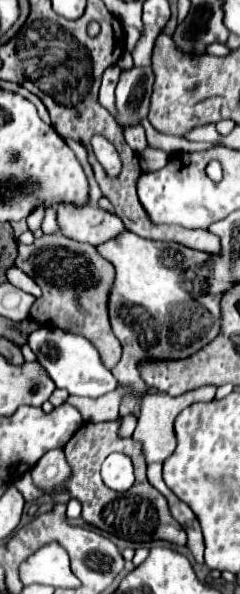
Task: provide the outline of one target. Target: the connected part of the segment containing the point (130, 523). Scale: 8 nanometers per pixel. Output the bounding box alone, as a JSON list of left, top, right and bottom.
[63,423,187,545]

